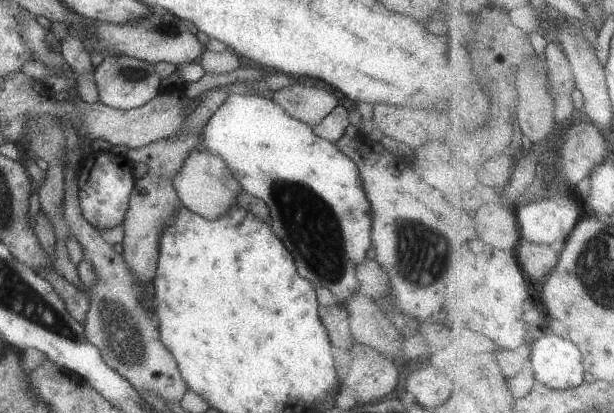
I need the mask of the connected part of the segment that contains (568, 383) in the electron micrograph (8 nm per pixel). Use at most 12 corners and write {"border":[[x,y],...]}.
{"border":[[546,327],[527,348],[529,369],[543,385],[585,383],[582,351]]}

